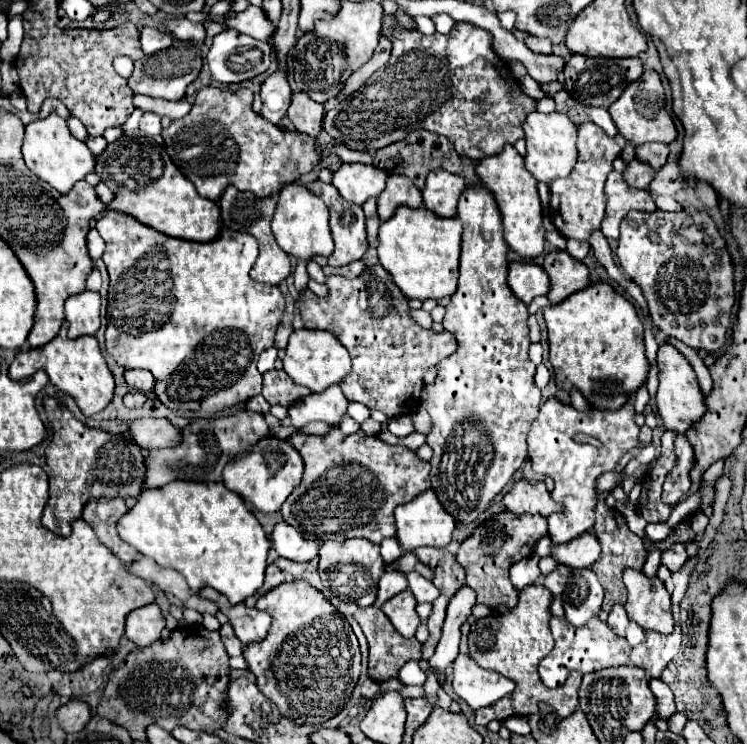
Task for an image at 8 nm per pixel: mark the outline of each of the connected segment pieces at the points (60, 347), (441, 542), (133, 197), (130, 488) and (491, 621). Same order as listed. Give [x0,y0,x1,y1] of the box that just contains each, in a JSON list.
[[9,337,115,417],[395,491,455,551],[95,133,221,241],[43,421,143,537],[469,585,583,725]]

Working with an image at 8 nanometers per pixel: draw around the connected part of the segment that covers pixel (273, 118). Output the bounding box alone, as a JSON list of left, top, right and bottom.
[261,67,291,125]

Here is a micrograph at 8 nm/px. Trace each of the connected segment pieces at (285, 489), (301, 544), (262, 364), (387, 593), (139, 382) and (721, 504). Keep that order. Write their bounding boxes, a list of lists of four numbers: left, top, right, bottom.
[[223,437,303,513],[271,521,317,561],[259,347,277,373],[377,571,407,605],[125,369,153,393],[699,475,731,549]]

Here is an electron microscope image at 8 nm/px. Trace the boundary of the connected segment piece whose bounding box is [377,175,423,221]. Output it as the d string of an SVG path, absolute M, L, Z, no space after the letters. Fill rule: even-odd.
M389 175L385 191L377 197L381 221L387 221L397 205L421 207L421 203L423 203L421 191L413 185L413 181L407 175Z

